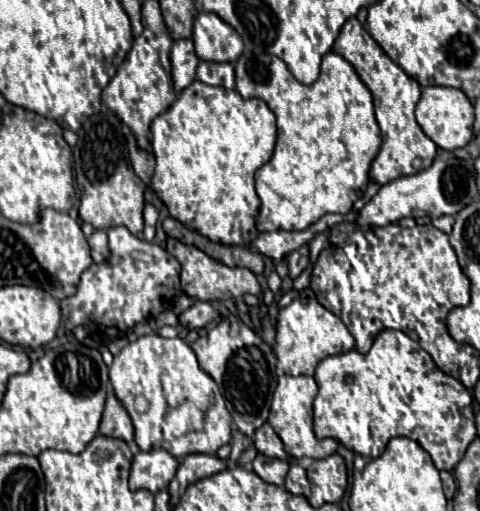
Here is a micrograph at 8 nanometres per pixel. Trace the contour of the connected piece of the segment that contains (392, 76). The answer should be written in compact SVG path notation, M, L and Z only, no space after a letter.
M353 16L349 18L335 44L333 52L341 54L359 74L359 78L367 84L367 88L373 94L373 104L375 104L375 116L381 126L381 150L377 158L371 164L371 178L379 184L387 184L399 176L407 174L417 174L425 168L431 166L437 154L437 146L431 138L425 136L425 132L419 128L415 120L415 106L421 98L421 86L415 78L407 76L383 50L381 46L371 38L371 34L361 26L361 22Z

